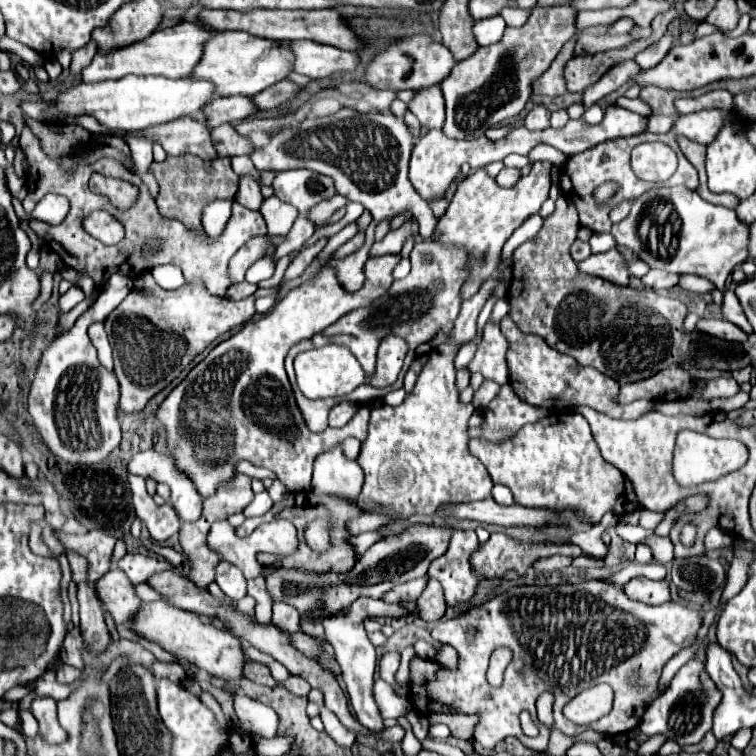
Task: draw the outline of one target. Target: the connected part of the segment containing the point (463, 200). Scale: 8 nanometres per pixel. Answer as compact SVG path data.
M539 160L533 164L531 174L523 176L517 186L501 188L483 170L475 170L457 188L447 212L439 218L435 226L435 240L441 244L453 244L467 252L469 280L465 280L465 284L461 286L463 300L473 296L473 292L477 292L477 288L481 288L481 284L491 278L491 274L497 270L503 244L525 222L525 218L539 212L541 204L549 198L549 186L551 186L549 172L551 172L551 162Z

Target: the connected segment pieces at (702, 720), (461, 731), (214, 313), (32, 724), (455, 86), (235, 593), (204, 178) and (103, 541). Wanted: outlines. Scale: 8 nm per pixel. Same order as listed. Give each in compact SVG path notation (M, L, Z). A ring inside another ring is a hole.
M689 660L671 680L671 686L645 710L645 720L641 718L639 730L645 736L663 734L667 740L675 740L679 746L699 744L703 736L713 726L713 712L721 702L721 692L705 672L705 664Z
M431 714L429 716L431 724L443 722L449 726L451 734L461 740L473 738L473 726L479 722L477 716L463 716L463 714Z
M151 274L137 278L135 284L153 290L155 298L147 300L139 292L129 292L129 296L105 318L105 330L113 346L115 374L121 386L119 410L123 416L141 412L147 402L173 382L215 338L245 324L255 314L255 296L235 302L231 298L211 296L205 288L189 284L175 292L165 292L155 284Z
M23 710L19 712L19 718L23 720L23 734L29 738L29 736L37 736L37 720L33 720L33 714L29 710Z
M569 6L535 8L527 24L521 28L507 28L503 38L453 66L453 72L441 82L447 104L447 120L443 132L449 138L481 138L487 128L517 116L529 96L537 76L541 76L561 46L575 34L575 10Z
M223 560L223 562L219 562L219 566L217 566L217 570L215 570L217 574L215 574L215 582L219 584L219 588L231 598L231 600L241 600L243 596L245 596L245 592L247 592L247 582L245 582L245 576L243 576L243 572L237 568L237 566L233 566L231 562L227 562L227 560Z
M191 154L183 156L167 156L165 162L153 162L149 168L159 184L159 194L155 198L157 210L163 218L173 218L183 222L189 230L197 234L205 234L203 226L197 226L197 218L201 218L203 208L213 200L233 200L239 188L239 176L231 168L231 158L219 158L213 162L201 160Z
M55 530L55 536L63 544L65 552L73 550L79 556L85 556L85 560L89 564L87 576L89 576L91 582L99 580L99 576L105 574L111 568L113 546L115 546L113 536L107 536L105 532L99 532L99 530L87 532L83 536L71 536L71 534Z

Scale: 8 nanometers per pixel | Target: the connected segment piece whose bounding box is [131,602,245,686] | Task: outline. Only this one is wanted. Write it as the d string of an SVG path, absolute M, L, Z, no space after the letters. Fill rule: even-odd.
M143 602L141 612L137 612L137 616L131 620L131 630L135 634L139 634L141 638L161 646L163 650L195 664L197 668L233 684L233 686L237 686L243 676L245 656L241 652L239 640L235 636L231 636L229 632L209 624L203 616L199 616L195 612L179 610L165 602Z

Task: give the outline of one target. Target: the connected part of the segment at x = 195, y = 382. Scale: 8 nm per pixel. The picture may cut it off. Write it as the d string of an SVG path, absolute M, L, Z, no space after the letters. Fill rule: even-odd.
M375 256L365 262L365 284L357 292L345 292L341 288L341 282L337 280L337 272L333 268L321 268L317 278L303 282L299 288L293 288L275 308L271 308L267 314L259 316L257 322L247 322L243 330L233 334L229 340L215 346L205 360L201 360L187 378L173 388L173 392L163 400L163 404L157 408L157 418L163 424L167 432L167 448L171 456L175 458L177 470L185 472L189 480L197 484L197 492L201 492L203 498L209 498L213 492L217 492L219 484L227 484L233 480L235 464L239 460L247 460L253 466L269 468L277 474L277 478L291 490L309 490L311 488L311 472L313 472L313 460L333 448L333 444L343 442L347 436L353 436L357 440L365 440L368 434L370 410L359 408L359 412L353 416L353 420L343 428L327 428L321 434L313 434L307 430L305 420L301 420L301 412L295 404L283 360L293 344L297 344L303 338L311 338L319 332L323 332L327 326L337 322L341 316L345 316L351 310L363 308L373 304L373 300L381 298L389 286L393 284L393 268L399 264L399 256Z

